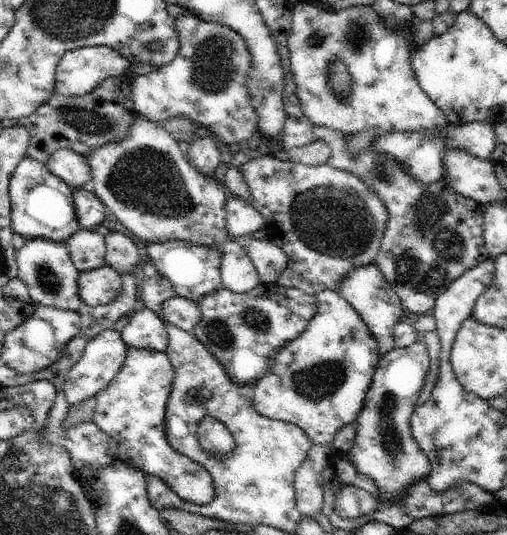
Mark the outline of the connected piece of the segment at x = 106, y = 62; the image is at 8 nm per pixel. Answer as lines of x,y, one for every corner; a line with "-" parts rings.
104,45
78,47
64,53
55,70
55,92
65,97
81,97
96,90
107,78
126,74
130,66
118,51

